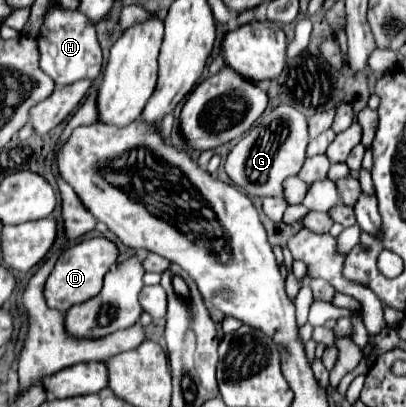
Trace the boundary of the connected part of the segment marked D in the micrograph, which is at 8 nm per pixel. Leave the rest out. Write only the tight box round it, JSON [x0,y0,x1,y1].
[45,236,119,312]

